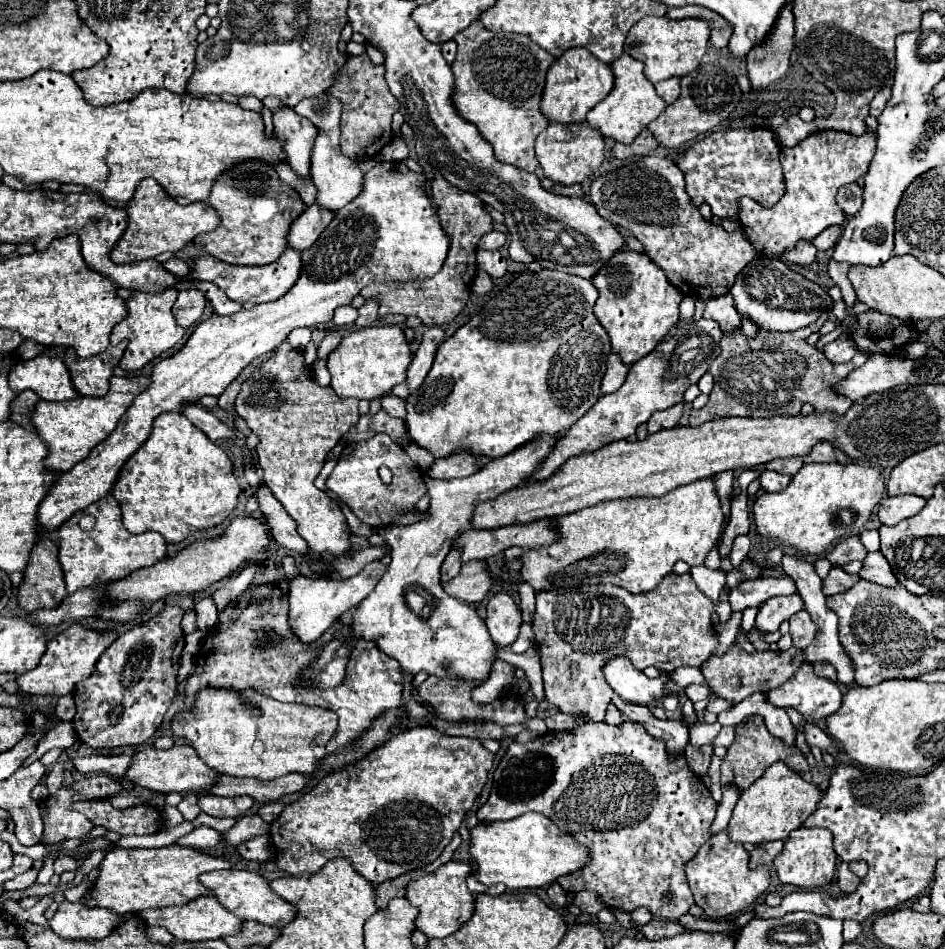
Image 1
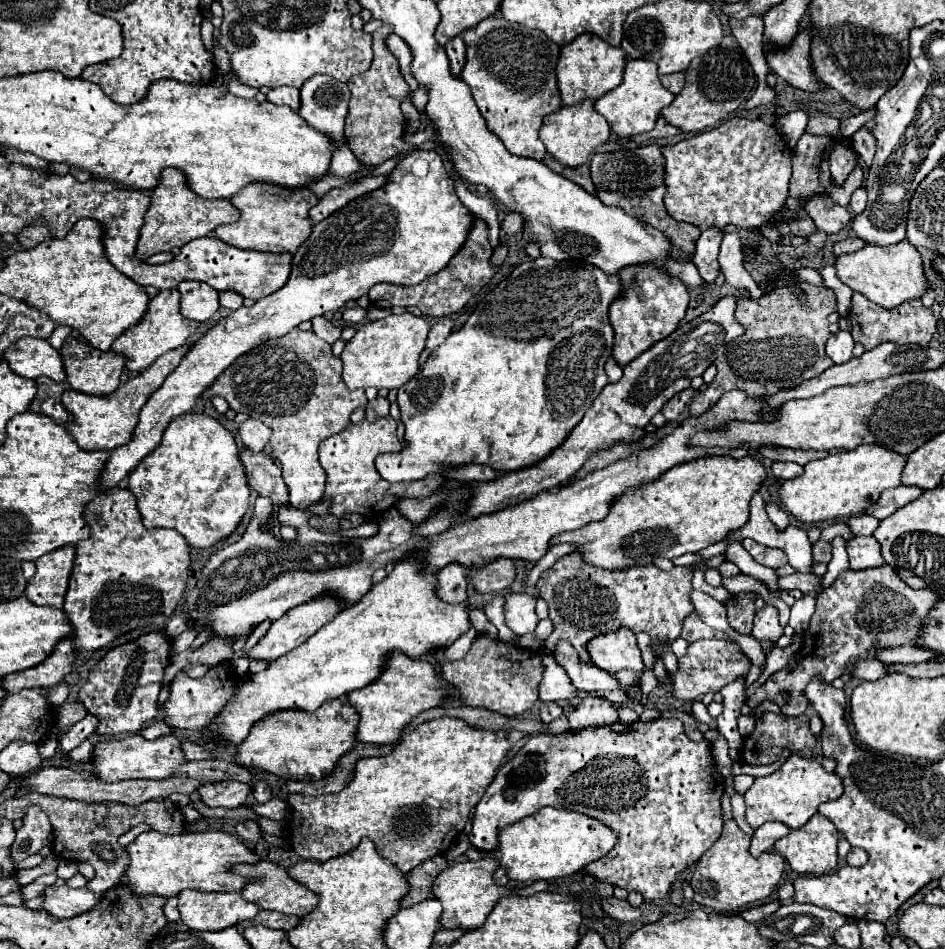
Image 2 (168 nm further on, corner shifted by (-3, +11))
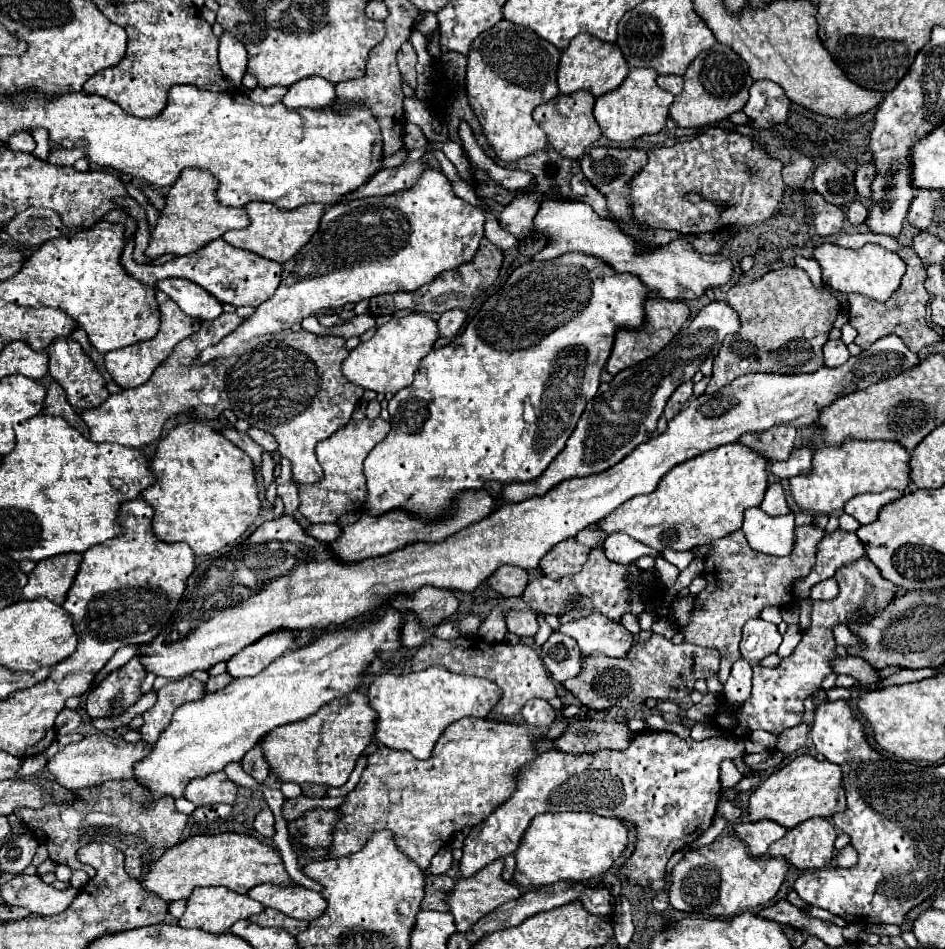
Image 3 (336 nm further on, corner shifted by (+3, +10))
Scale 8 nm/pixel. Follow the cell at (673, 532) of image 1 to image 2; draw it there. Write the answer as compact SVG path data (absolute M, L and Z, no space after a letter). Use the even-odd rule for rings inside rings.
M700 457L674 465L656 481L626 489L614 499L608 515L596 523L588 523L572 533L550 539L550 547L572 543L584 563L602 569L644 567L656 559L676 559L684 553L702 551L724 539L730 531L740 529L748 521L750 499L760 489L766 471L752 457Z

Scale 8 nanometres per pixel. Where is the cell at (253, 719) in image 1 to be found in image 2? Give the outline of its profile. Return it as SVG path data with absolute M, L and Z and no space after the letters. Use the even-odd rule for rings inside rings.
M342 697L340 699L328 699L324 701L316 711L302 711L302 709L282 709L282 711L274 711L272 715L266 715L264 719L260 719L258 723L252 725L250 735L234 745L236 749L236 763L244 765L244 767L254 767L260 771L268 771L276 777L282 779L298 779L298 781L318 781L324 775L328 775L336 761L352 747L354 743L354 735L352 731L356 731L356 711L352 711L348 707L348 699Z

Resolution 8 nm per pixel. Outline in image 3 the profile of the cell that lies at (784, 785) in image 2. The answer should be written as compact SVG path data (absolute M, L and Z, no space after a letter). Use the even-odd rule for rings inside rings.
M808 754L796 756L784 768L770 774L768 780L764 780L752 792L748 804L748 816L752 822L770 818L784 828L798 826L800 822L816 816L830 818L834 816L834 812L844 812L844 810L846 810L846 794L842 788L842 768L828 760L820 762Z

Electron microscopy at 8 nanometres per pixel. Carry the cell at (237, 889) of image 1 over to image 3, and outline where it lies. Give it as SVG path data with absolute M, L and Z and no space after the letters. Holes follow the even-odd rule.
M262 884L248 892L254 900L262 902L268 908L274 908L296 920L316 920L326 910L328 902L320 892L314 892L304 886L278 886Z

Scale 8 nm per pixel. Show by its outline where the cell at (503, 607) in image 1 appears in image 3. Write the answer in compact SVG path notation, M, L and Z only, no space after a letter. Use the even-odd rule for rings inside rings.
M510 610L506 614L506 624L508 624L508 632L512 632L516 636L536 636L538 614L532 610L526 610L526 612Z

